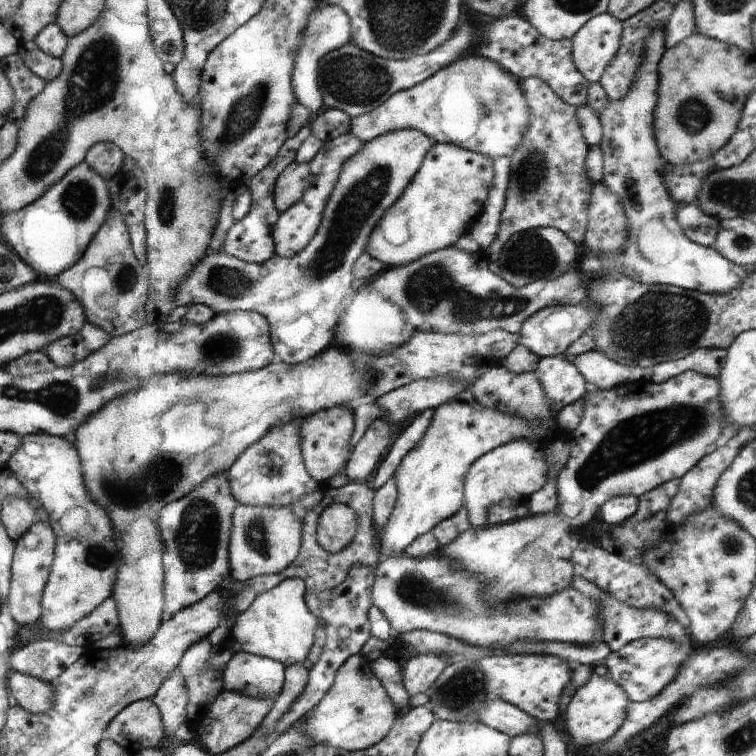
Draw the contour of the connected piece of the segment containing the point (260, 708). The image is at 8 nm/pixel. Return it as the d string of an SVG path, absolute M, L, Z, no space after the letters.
M226 689L221 691L202 721L204 726L196 728L204 749L210 754L219 755L248 740L260 728L270 710L273 710L274 702L275 700L270 700L270 698L256 698L256 696Z

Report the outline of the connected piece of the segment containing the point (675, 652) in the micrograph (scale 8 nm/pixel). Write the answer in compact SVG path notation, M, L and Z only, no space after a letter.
M668 638L634 639L620 646L617 651L610 651L602 664L608 668L608 677L618 682L618 686L622 686L630 701L650 702L658 694L662 694L668 684L678 676L680 664L688 658L692 650L690 639L687 644L676 644Z

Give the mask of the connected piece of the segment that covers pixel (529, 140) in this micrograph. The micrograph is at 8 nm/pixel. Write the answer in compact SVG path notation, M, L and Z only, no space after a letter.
M528 77L520 82L521 90L529 104L529 129L522 138L522 144L514 151L510 160L510 184L506 190L506 202L498 234L490 248L484 251L490 262L497 261L506 242L517 232L526 232L538 227L552 227L567 234L579 246L585 240L586 230L589 229L589 206L592 182L588 180L585 171L586 154L589 144L582 134L581 122L577 119L577 106L572 106L563 100L546 82L540 78Z

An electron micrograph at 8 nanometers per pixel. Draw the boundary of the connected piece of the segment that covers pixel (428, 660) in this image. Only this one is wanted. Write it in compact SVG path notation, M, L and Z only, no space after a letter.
M419 654L407 662L406 667L402 670L402 682L404 682L408 695L416 696L433 687L450 661L446 654L442 656Z

